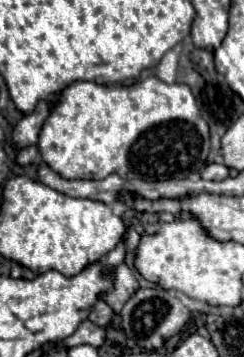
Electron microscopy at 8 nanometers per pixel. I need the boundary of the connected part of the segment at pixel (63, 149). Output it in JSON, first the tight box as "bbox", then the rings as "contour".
{"bbox":[37,75,211,181],"contour":[[[155,75],[141,79],[137,85],[97,85],[79,81],[61,91],[59,105],[47,117],[37,143],[43,161],[65,179],[103,179],[111,173],[123,179],[169,181],[187,179],[205,167],[211,149],[209,125],[203,121],[191,89],[183,83],[167,85]]]}

